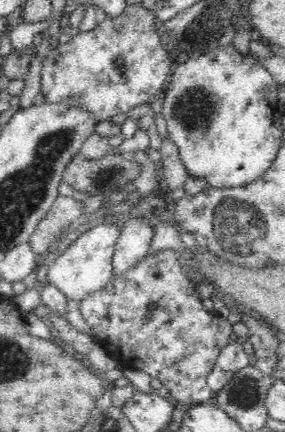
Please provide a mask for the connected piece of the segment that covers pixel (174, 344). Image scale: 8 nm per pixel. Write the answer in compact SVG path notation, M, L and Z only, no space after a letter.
M161 250L156 254L146 257L141 263L138 263L133 269L127 273L115 276L103 289L87 294L79 303L84 320L92 328L92 333L96 337L97 343L107 351L114 360L122 362L124 368L136 369L136 371L143 371L148 373L152 378L159 379L163 386L168 389L170 393L170 400L174 403L181 402L182 404L202 404L207 402L212 397L212 389L207 385L207 377L210 375L214 366L217 365L217 357L220 351L229 344L234 338L233 326L222 317L215 315L212 311L206 310L202 306L202 301L197 293L198 285L192 281L187 274L183 271L183 266L179 263L177 254L172 250Z

